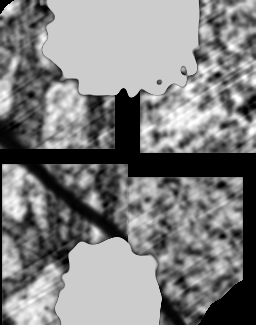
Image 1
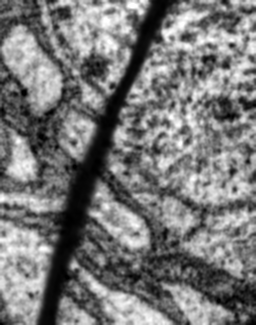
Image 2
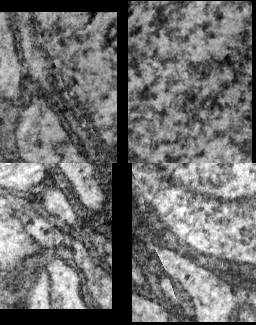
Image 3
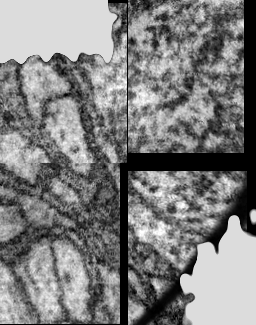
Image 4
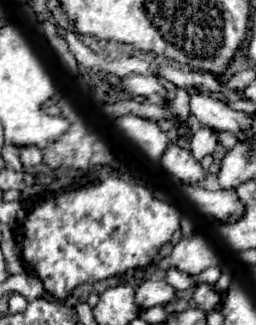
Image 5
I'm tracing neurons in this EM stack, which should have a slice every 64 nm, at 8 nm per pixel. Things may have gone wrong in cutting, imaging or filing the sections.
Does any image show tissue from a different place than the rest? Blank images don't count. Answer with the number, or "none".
5

